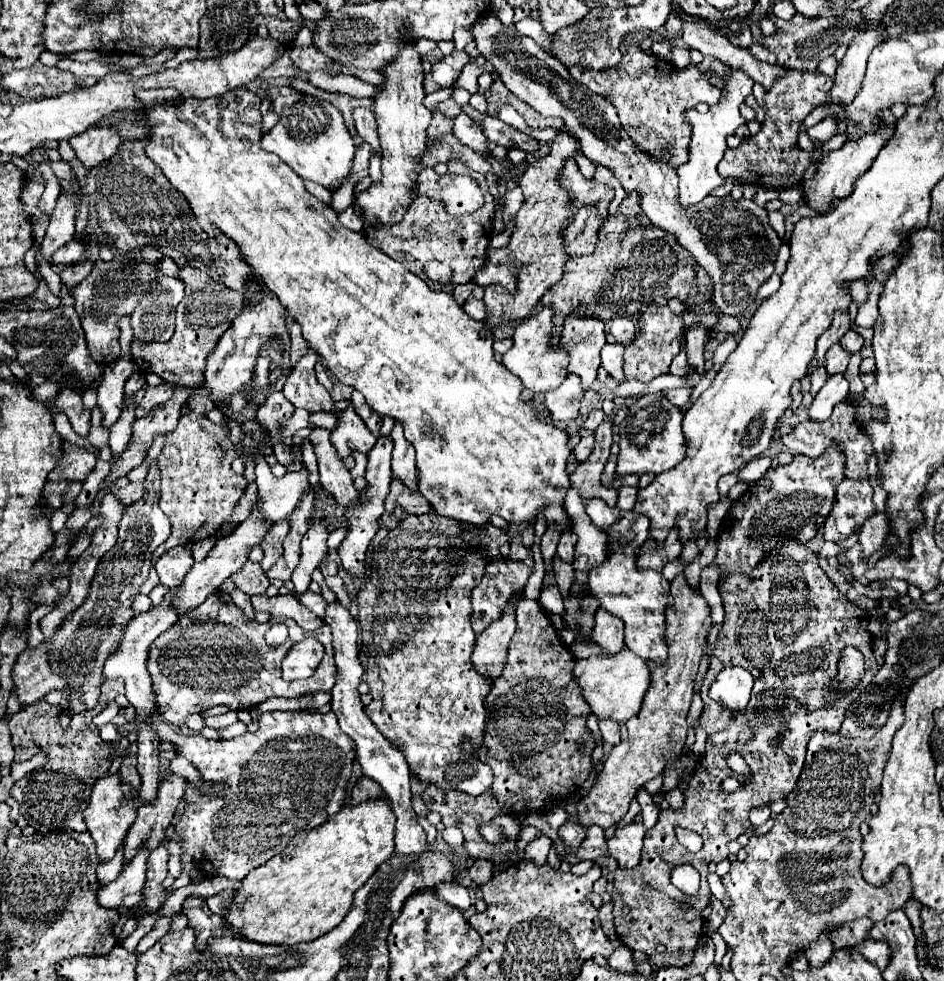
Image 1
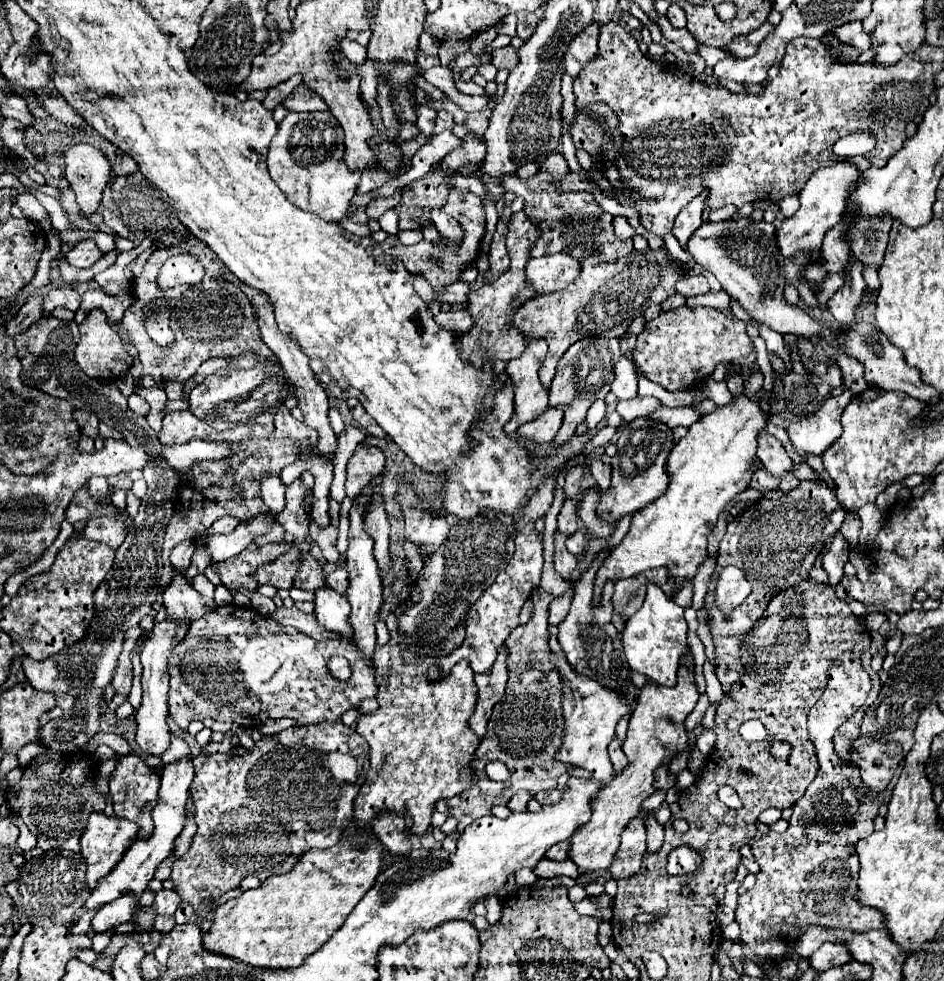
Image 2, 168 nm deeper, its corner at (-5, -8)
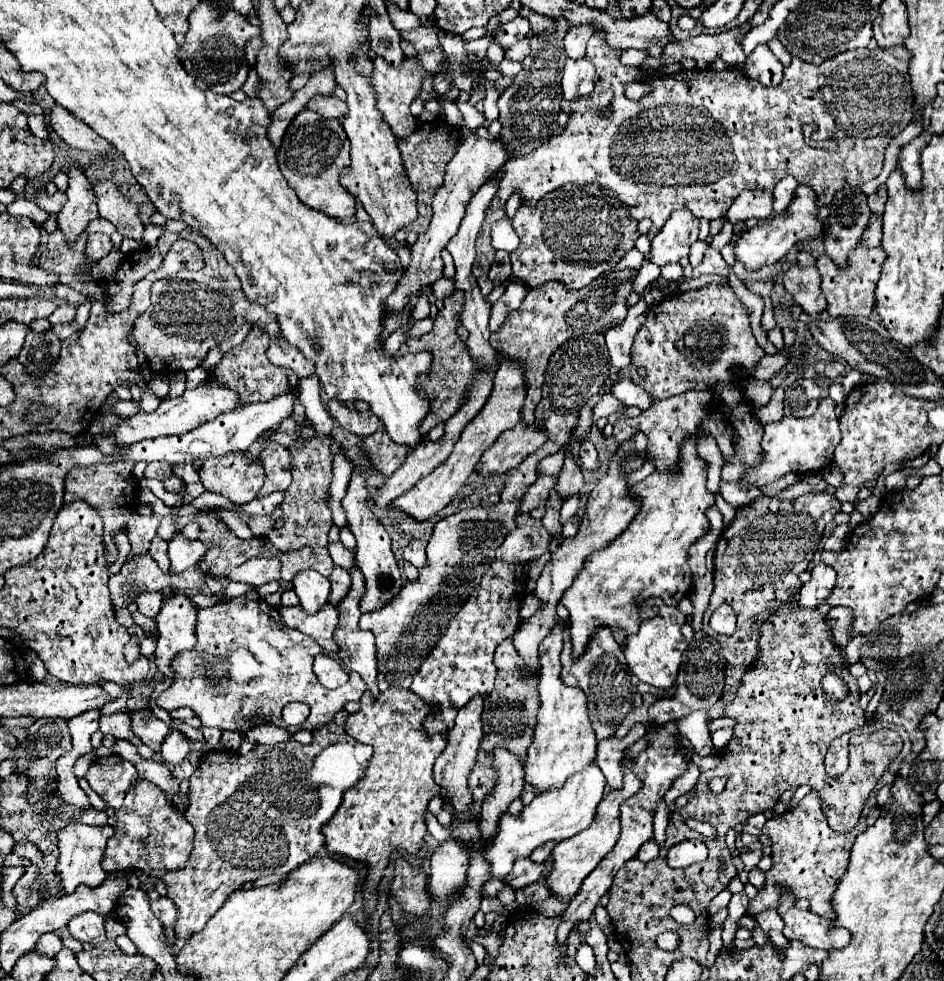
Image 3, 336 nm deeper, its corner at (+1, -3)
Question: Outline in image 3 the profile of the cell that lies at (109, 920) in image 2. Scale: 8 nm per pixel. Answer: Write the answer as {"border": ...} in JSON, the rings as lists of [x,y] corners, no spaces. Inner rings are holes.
{"border":[[[87,912],[87,914],[73,918],[73,922],[69,922],[67,928],[69,928],[69,934],[79,942],[89,942],[89,944],[97,946],[105,940],[103,916],[93,914],[93,912]]]}

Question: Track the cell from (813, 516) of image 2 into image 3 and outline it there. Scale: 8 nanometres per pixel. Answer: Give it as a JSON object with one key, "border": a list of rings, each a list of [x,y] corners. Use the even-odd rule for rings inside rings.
{"border":[[[829,492],[803,494],[795,500],[775,500],[773,512],[771,498],[761,496],[751,506],[737,510],[731,526],[723,530],[715,550],[715,590],[703,618],[703,630],[711,632],[709,618],[723,602],[727,602],[737,614],[737,630],[733,636],[719,640],[723,656],[727,658],[725,690],[721,700],[707,712],[707,724],[723,718],[725,706],[737,696],[745,670],[759,654],[759,622],[769,620],[775,610],[793,602],[801,588],[799,574],[807,570],[813,554],[819,550],[827,522],[831,522],[839,510],[841,502]]]}

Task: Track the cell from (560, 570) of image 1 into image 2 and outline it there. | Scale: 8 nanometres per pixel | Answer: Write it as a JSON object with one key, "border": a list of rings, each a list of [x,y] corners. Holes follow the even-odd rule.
{"border":[[[555,533],[555,569],[557,569],[557,573],[561,573],[561,577],[565,581],[571,581],[571,573],[577,567],[577,559],[567,551],[565,539],[567,539],[567,535]]]}

